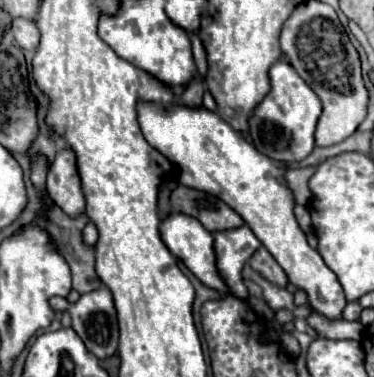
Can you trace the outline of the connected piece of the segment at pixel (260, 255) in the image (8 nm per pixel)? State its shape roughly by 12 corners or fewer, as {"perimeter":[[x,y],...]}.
{"perimeter":[[259,247],[249,265],[277,287],[287,287],[287,275]]}

